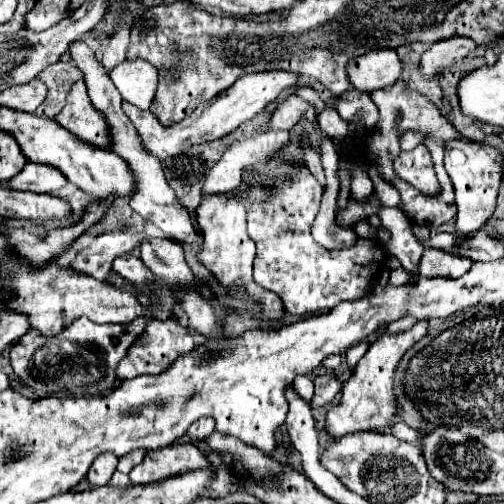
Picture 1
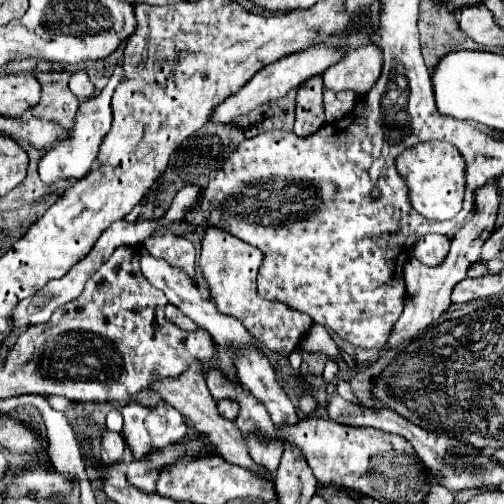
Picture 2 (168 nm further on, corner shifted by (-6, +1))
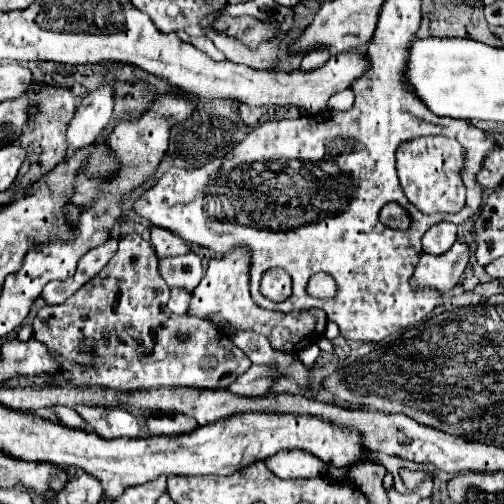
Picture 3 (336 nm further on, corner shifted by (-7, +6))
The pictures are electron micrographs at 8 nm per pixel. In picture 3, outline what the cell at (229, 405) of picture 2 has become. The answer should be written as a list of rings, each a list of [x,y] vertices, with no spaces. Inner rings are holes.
[[[253,364],[243,376],[227,386],[227,392],[235,396],[263,396],[271,386],[269,378],[271,372],[267,372],[267,368],[259,368]]]

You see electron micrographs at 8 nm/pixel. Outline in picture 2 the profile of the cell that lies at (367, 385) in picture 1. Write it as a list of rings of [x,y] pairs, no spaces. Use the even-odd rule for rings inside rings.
[[[494,181],[486,183],[484,187],[480,187],[476,191],[476,205],[478,205],[476,215],[472,217],[472,221],[464,223],[458,229],[458,235],[452,241],[450,253],[442,261],[442,265],[428,267],[428,265],[422,265],[416,259],[410,259],[406,263],[406,267],[404,267],[404,281],[406,281],[406,291],[408,291],[408,299],[410,301],[406,301],[404,313],[400,315],[400,319],[394,325],[394,333],[392,333],[390,341],[388,341],[388,349],[390,347],[398,347],[402,341],[406,341],[410,337],[416,337],[424,327],[428,327],[428,323],[432,323],[434,319],[440,319],[442,313],[446,313],[448,307],[450,307],[450,293],[452,293],[454,285],[458,281],[462,281],[466,277],[468,267],[474,265],[480,259],[480,249],[482,249],[484,241],[494,231],[494,221],[496,221],[498,205],[500,205],[500,189],[496,187]]]

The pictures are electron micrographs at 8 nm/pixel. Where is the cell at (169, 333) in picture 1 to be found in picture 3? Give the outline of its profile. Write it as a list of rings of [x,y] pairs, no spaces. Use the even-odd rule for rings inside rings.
[[[173,288],[167,306],[169,306],[169,310],[173,314],[187,314],[187,310],[189,310],[189,298],[191,296],[187,292],[183,292],[181,288]]]

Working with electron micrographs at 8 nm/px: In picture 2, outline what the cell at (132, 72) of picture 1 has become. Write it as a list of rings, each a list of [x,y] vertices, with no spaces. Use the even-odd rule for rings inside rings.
[[[116,67],[102,92],[80,105],[72,129],[66,133],[66,137],[62,141],[54,143],[52,149],[48,149],[48,153],[40,161],[38,173],[40,173],[40,179],[44,183],[54,183],[58,179],[82,179],[94,167],[100,143],[102,143],[102,139],[106,137],[106,133],[110,131],[110,125],[112,125],[111,99],[118,83],[122,81],[122,77],[124,77],[122,67]]]

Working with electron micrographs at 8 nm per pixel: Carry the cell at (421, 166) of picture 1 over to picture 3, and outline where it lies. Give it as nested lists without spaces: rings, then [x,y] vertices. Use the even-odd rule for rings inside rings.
[[[419,136],[413,140],[407,140],[397,150],[397,174],[401,180],[401,188],[407,196],[407,200],[421,210],[423,214],[449,214],[459,212],[465,206],[465,186],[463,186],[463,164],[465,164],[467,152],[463,152],[463,146],[453,138],[443,136]]]

